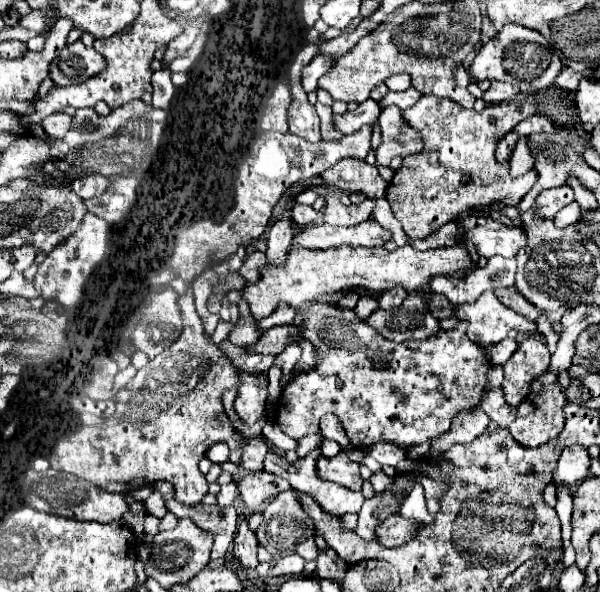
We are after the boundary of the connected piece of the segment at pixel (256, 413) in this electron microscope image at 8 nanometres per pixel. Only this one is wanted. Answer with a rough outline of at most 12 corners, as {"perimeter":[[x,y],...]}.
{"perimeter":[[242,372],[234,410],[252,426],[266,416],[268,380]]}

